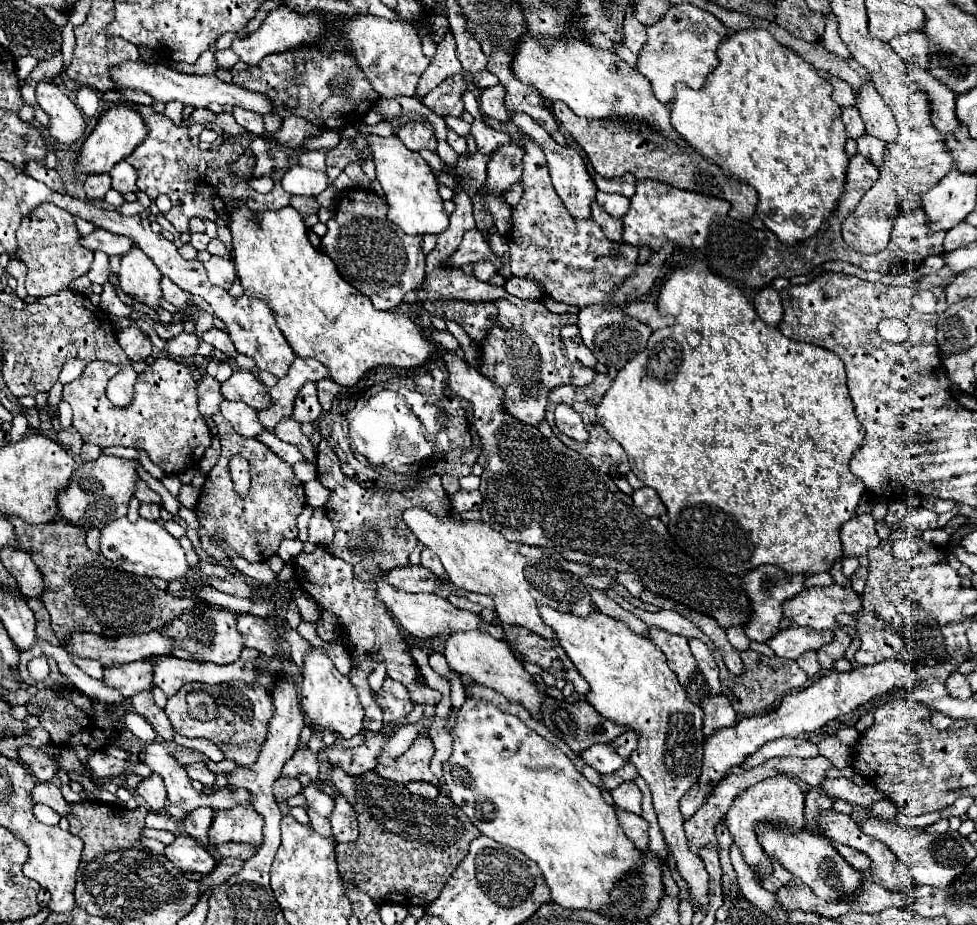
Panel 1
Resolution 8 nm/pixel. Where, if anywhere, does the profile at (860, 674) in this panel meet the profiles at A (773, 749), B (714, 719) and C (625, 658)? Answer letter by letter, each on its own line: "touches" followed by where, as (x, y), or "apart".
A: touches (767, 742)
B: touches (723, 728)
C: touches (702, 759)

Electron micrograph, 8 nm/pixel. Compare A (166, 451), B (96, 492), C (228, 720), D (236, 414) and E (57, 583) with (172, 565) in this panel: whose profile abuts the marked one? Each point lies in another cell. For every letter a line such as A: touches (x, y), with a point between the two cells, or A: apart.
A: apart
B: touches (113, 520)
C: apart
D: apart
E: touches (121, 568)

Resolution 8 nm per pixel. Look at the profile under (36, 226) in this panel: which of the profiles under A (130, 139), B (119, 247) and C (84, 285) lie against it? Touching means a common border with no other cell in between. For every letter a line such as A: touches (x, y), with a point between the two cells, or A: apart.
A: apart
B: touches (85, 246)
C: touches (76, 278)

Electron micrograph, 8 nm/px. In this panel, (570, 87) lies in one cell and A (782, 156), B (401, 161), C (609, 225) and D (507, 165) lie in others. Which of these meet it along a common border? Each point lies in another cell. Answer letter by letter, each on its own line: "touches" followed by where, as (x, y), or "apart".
A: touches (674, 127)
B: apart
C: apart
D: apart

